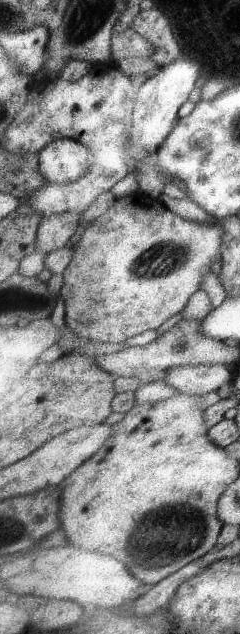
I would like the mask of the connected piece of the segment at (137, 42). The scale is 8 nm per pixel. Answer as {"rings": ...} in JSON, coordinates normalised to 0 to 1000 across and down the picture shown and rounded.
{"rings":[[[558,43],[492,52],[475,49],[471,57],[471,93],[442,96],[442,101],[467,101],[471,96],[492,103],[496,96],[513,93],[563,91],[563,90],[617,90],[658,87],[654,71],[617,69],[608,58],[588,52],[575,52],[575,47]]]}

